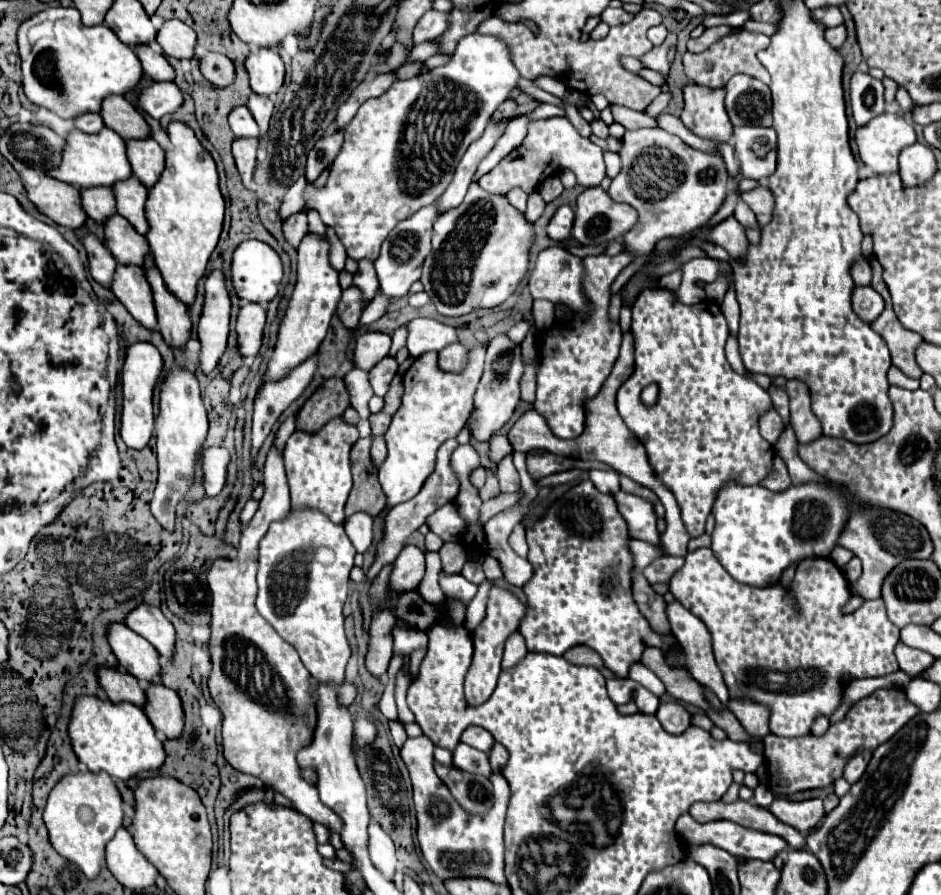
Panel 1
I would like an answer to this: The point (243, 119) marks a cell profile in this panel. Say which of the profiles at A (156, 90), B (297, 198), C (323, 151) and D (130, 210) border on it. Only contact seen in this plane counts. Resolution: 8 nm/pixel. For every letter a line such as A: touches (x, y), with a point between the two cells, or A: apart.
A: apart
B: apart
C: apart
D: apart

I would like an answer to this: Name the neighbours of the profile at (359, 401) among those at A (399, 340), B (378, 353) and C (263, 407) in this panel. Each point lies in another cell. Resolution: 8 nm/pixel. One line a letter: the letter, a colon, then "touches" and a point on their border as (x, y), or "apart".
A: apart
B: touches (360, 369)
C: apart

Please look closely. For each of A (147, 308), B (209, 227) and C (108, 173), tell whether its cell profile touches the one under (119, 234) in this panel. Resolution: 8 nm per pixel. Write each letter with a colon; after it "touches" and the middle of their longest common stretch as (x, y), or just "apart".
A: touches (131, 264)
B: touches (148, 244)
C: apart

